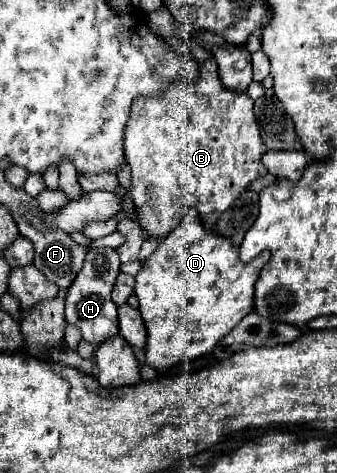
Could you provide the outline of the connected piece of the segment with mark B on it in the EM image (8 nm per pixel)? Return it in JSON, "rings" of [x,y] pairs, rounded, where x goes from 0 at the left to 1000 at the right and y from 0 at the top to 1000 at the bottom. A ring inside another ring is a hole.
{"rings":[[[632,131],[596,144],[585,173],[525,173],[501,195],[472,207],[401,207],[371,266],[365,300],[395,372],[389,419],[401,427],[401,465],[436,499],[466,507],[490,503],[537,469],[549,444],[561,440],[585,440],[602,478],[626,486],[644,474],[650,457],[691,431],[691,423],[757,376],[792,368],[774,342],[774,330],[792,313],[757,258],[751,211],[733,199],[674,190],[650,169]]]}

